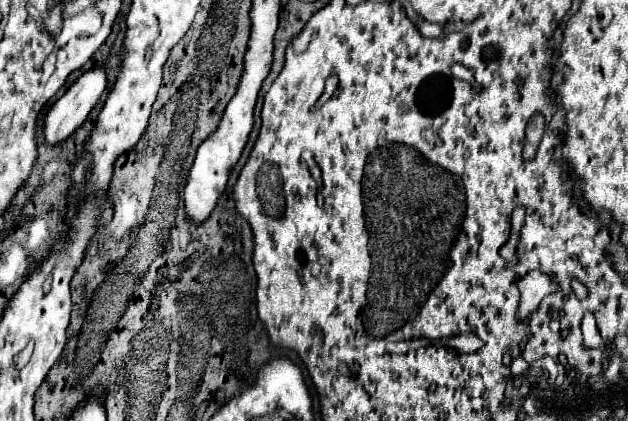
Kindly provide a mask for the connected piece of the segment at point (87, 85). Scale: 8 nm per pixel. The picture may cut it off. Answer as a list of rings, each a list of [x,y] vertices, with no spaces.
[[[96,64],[94,68],[86,70],[48,110],[44,118],[46,142],[58,144],[66,140],[78,126],[82,126],[90,110],[98,104],[106,86],[108,78],[104,64]]]

